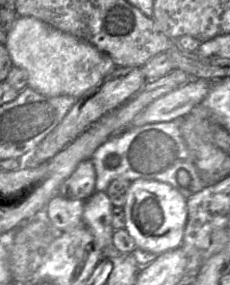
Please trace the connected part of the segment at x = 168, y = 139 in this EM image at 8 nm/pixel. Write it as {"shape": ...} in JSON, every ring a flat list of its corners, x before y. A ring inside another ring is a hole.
{"shape":[[176,120,130,127,106,140,94,151,90,159,96,172,95,191,106,191,109,184,118,178,131,182,146,179,168,183,186,199,206,187,194,157,182,137,179,121],[180,170,186,170,191,177,191,182,185,186,177,180]]}

